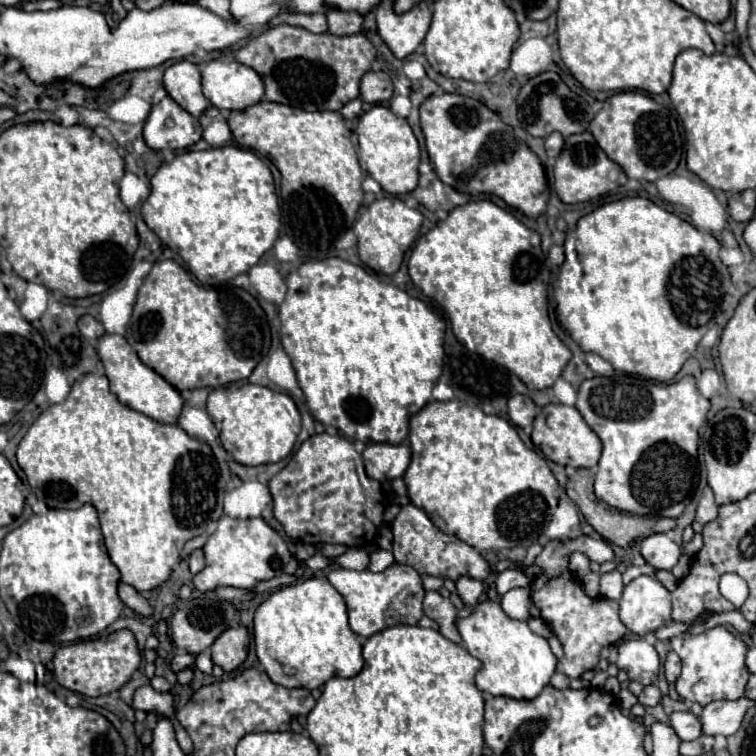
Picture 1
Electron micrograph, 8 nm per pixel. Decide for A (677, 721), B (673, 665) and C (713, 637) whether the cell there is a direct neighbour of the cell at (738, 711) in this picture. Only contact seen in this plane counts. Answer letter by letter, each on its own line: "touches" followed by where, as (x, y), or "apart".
A: touches (699, 725)
B: apart
C: touches (723, 699)

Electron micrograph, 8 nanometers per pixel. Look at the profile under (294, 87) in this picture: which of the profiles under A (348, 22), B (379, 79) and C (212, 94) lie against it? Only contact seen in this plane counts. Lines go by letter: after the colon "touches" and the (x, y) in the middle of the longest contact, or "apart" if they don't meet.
A: touches (344, 35)
B: touches (360, 81)
C: touches (254, 71)

